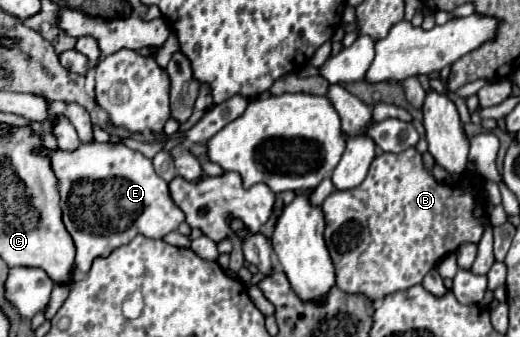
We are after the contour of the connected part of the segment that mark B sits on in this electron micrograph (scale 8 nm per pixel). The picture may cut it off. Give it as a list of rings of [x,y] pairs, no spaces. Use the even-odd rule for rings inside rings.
[[[409,147],[401,153],[381,153],[371,163],[371,169],[365,181],[347,191],[333,191],[323,201],[325,213],[325,243],[329,247],[337,287],[345,293],[363,293],[371,301],[379,303],[383,297],[409,289],[423,283],[423,277],[437,267],[437,263],[455,253],[461,245],[477,245],[483,237],[483,231],[489,227],[487,217],[475,217],[475,209],[481,205],[479,195],[483,191],[483,181],[479,175],[465,171],[457,185],[439,183],[423,165],[421,153],[415,147]]]

